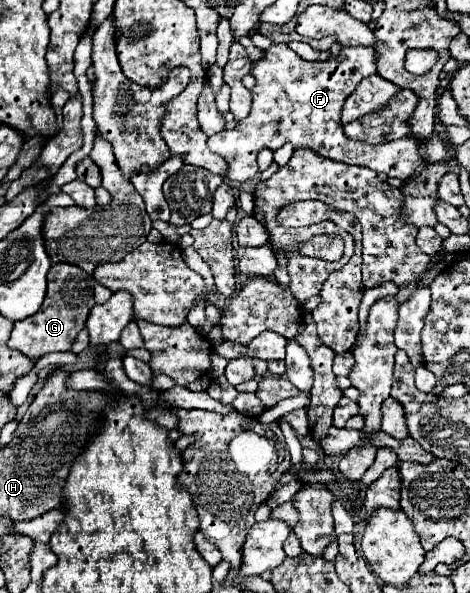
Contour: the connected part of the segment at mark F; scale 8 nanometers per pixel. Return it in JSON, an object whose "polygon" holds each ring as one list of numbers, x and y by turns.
{"polygon":[[271,45,265,51,265,59,261,59,253,65,251,75,255,77,257,83,251,89,253,103,251,103,249,115,243,121,239,121,235,129,231,129,231,131,225,129,225,131,209,137,209,141,207,141,209,149,213,153,219,153,221,157,225,157,225,161,229,161,227,179,235,179,235,181,241,181,241,183,251,179,255,175,257,153,261,149,277,151,287,141,293,145,293,149,311,149,313,153,317,153,321,157,327,157,331,161,369,167,377,173,385,173,387,177,399,177,403,181,411,175,411,171,415,171,419,167,419,161,423,161,425,155,429,155,429,163,445,161,449,157,449,145,439,135,431,135,425,143,417,143,413,137,403,137,403,139,383,143,383,145,369,145,369,143,361,143,361,141,353,141,353,139,345,137,341,117,339,117,341,107,345,103,345,97,361,83,361,79,365,79,369,75,375,75,373,47,341,47,339,55,331,57,327,61,305,61,295,51,291,51,287,45]]}

